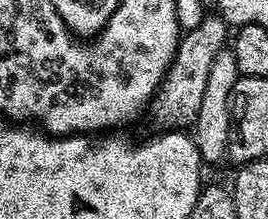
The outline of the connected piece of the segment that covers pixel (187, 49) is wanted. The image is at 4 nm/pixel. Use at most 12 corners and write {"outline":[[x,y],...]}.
{"outline":[[202,19],[181,33],[150,103],[156,128],[191,127],[229,23]]}

